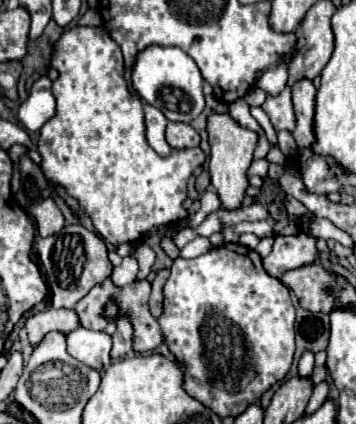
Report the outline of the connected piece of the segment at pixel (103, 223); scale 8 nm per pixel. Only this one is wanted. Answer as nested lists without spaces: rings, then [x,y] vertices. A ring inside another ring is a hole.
[[[73,25],[53,45],[51,67],[59,71],[59,79],[53,83],[53,95],[57,99],[57,113],[41,129],[37,149],[43,157],[43,173],[47,179],[63,185],[73,195],[85,213],[91,217],[99,235],[111,245],[129,243],[141,239],[151,227],[159,227],[187,217],[183,201],[187,199],[187,181],[191,173],[205,163],[205,155],[199,147],[173,151],[169,157],[159,157],[145,139],[143,105],[137,95],[127,89],[127,81],[119,73],[121,49],[111,41],[103,27]]]

